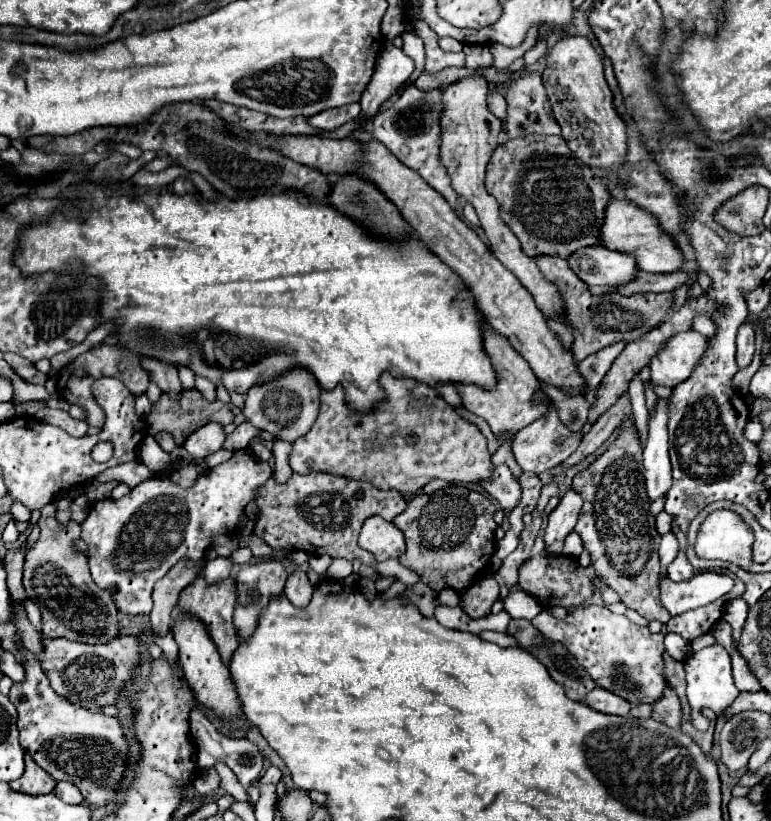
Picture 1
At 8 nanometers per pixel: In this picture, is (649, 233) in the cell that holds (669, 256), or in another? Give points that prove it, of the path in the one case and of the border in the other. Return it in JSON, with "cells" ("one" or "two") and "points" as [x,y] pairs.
{"cells":"one","points":[[660,244]]}

